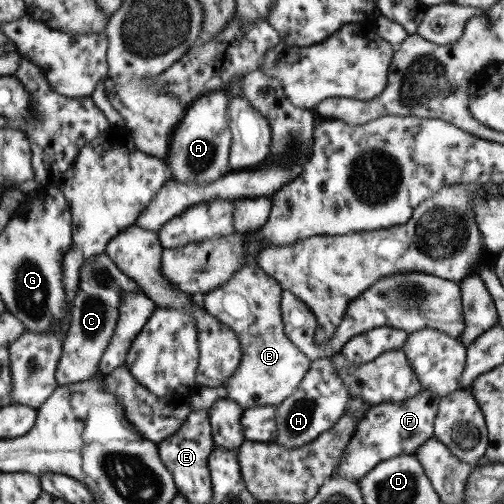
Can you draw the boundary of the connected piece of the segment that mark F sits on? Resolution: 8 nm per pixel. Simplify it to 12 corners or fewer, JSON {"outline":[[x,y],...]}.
{"outline":[[440,396],[371,406],[336,475],[358,482],[433,438]]}

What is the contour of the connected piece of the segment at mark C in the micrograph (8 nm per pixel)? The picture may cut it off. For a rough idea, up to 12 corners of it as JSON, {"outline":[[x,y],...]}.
{"outline":[[105,253],[80,268],[57,364],[60,386],[84,382],[142,288]]}

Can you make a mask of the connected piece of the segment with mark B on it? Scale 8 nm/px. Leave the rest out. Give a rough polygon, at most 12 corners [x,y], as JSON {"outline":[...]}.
{"outline":[[256,262],[203,294],[240,339],[222,391],[279,405],[310,359],[288,339],[282,286]]}

